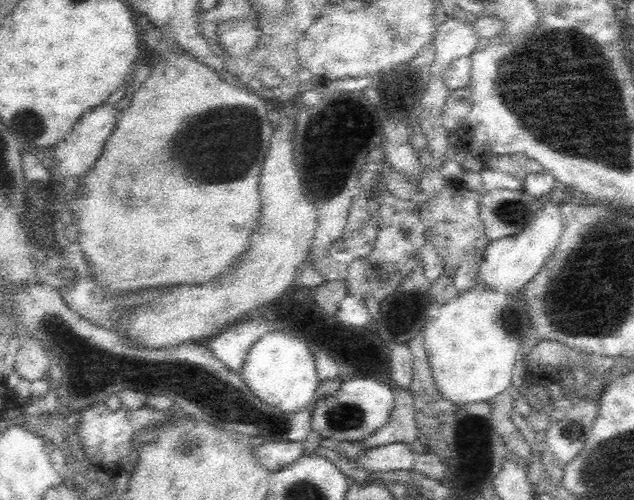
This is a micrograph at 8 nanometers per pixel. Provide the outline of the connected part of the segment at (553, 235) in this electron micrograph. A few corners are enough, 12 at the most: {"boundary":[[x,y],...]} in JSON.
{"boundary":[[559,205],[490,241],[479,260],[489,289],[511,294],[547,263],[564,231]]}

